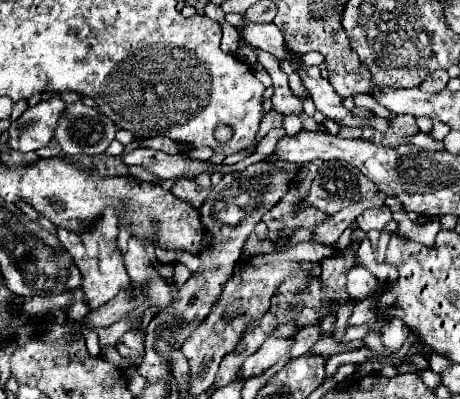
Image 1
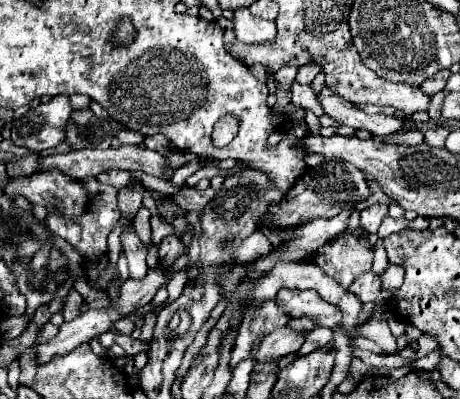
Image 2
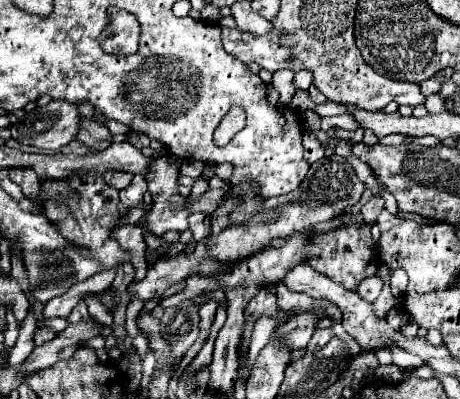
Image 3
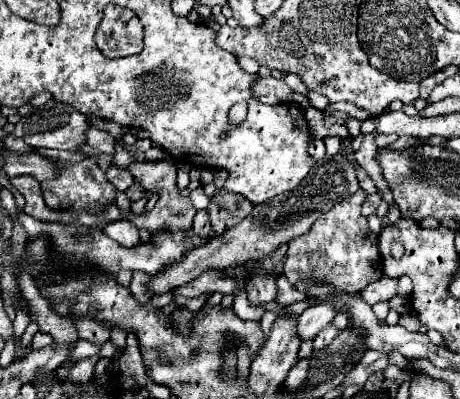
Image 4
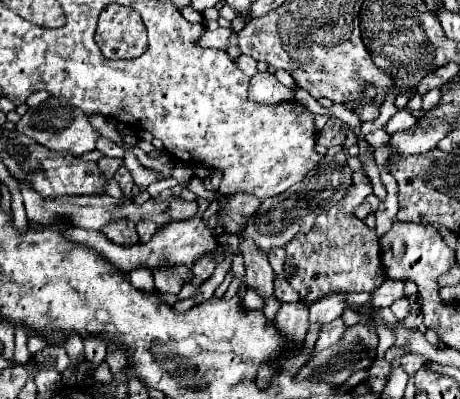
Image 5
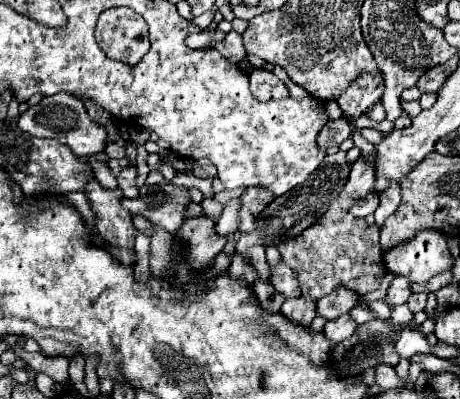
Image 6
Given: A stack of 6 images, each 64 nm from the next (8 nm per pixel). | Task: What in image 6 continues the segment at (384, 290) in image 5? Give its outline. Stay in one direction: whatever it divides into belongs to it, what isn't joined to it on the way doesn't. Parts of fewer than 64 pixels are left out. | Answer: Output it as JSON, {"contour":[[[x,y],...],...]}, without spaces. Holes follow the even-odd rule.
{"contour":[[[396,276],[386,292],[384,302],[390,306],[398,306],[398,304],[406,304],[408,298],[412,296],[412,288],[410,288],[410,280],[406,280],[404,276]]]}

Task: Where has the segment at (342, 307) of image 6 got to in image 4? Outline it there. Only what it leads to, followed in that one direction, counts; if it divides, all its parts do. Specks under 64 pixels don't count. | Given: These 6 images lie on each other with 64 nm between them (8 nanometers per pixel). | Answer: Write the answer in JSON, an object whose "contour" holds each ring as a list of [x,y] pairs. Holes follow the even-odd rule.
{"contour":[[[320,302],[316,306],[310,306],[300,314],[300,338],[312,340],[324,326],[332,322],[336,316],[336,308],[330,302]]]}

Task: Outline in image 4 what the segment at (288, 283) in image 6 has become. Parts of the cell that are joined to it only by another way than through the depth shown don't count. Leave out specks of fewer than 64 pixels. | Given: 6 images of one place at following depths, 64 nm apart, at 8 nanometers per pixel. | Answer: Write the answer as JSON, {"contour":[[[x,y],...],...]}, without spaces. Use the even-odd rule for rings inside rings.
{"contour":[[[278,284],[278,296],[276,296],[276,302],[280,306],[290,306],[294,302],[302,302],[306,300],[306,296],[302,292],[298,292],[296,288],[292,288],[290,284]]]}

